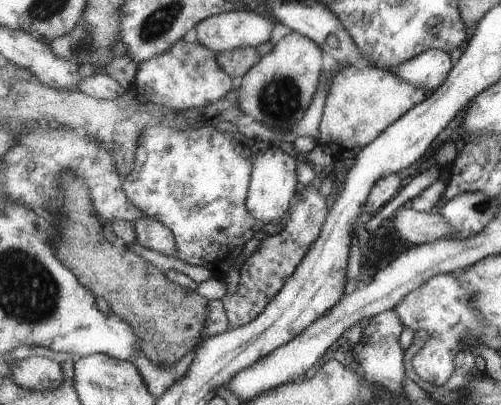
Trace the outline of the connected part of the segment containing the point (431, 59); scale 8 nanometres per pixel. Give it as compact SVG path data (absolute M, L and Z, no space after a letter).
M430 49L387 71L392 71L416 88L435 91L447 82L454 66L449 53Z

